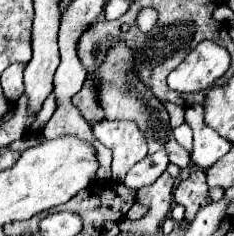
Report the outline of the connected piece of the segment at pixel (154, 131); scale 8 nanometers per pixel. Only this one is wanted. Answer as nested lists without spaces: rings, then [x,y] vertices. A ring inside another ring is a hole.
[[[117,44],[113,50],[109,50],[103,66],[97,70],[97,78],[99,78],[99,106],[105,112],[107,120],[133,120],[139,124],[139,128],[145,132],[147,136],[147,144],[149,144],[149,154],[157,152],[157,150],[167,150],[169,158],[173,164],[177,164],[179,168],[189,168],[191,166],[191,154],[177,144],[173,130],[169,128],[169,116],[165,110],[165,104],[161,100],[157,100],[149,88],[145,88],[145,84],[137,82],[135,72],[133,72],[133,52],[129,52],[129,48],[125,48],[125,44]],[[127,70],[129,70],[129,86],[127,86]]]

